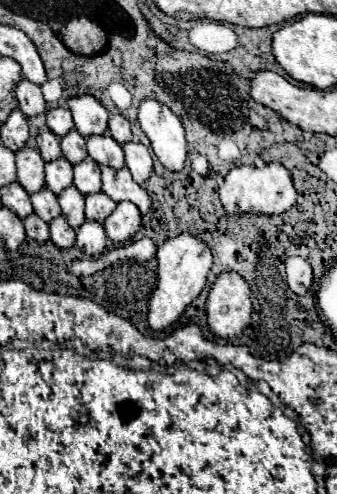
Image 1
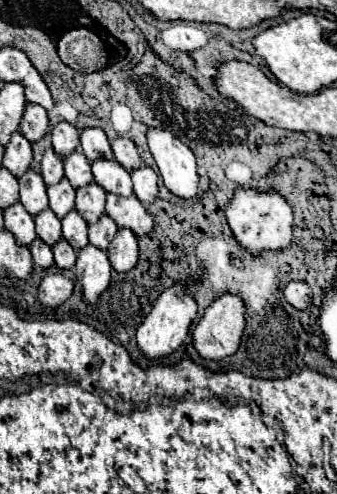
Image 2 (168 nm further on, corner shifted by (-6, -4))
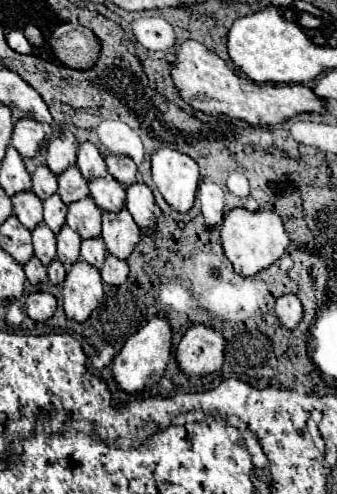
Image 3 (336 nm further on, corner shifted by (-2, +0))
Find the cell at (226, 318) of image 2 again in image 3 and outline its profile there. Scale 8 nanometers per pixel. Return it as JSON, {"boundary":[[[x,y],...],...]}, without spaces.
{"boundary":[[[204,325],[190,327],[176,347],[178,371],[186,377],[202,377],[214,373],[224,363],[224,339]]]}

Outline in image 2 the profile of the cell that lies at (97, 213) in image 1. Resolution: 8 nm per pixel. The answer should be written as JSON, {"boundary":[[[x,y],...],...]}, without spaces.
{"boundary":[[[102,213],[98,223],[88,225],[88,241],[92,245],[98,245],[100,249],[108,249],[116,231],[118,231],[118,225],[114,223],[114,219],[108,213]]]}

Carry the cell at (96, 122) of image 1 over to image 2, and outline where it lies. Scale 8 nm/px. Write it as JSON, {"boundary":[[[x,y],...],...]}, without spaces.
{"boundary":[[[84,127],[80,133],[80,145],[88,161],[94,161],[98,157],[112,157],[110,141],[100,127]]]}

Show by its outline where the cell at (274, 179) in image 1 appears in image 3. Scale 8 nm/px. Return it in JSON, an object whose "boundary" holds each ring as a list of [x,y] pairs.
{"boundary":[[[242,207],[232,209],[220,225],[220,237],[222,237],[222,247],[228,261],[232,263],[234,271],[242,277],[252,277],[258,271],[276,263],[284,255],[290,243],[288,233],[284,231],[282,219],[270,209],[260,209],[260,211],[248,211]]]}

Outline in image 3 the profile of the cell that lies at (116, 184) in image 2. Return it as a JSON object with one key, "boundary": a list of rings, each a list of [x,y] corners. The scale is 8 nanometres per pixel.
{"boundary":[[[106,175],[98,181],[90,181],[90,195],[94,199],[94,203],[100,207],[100,211],[122,211],[124,209],[124,199],[126,193],[122,189],[122,185],[118,185],[118,181],[114,181],[114,177]]]}

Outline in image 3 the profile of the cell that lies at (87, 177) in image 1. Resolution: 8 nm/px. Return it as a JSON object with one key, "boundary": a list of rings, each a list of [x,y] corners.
{"boundary":[[[88,197],[88,199],[76,201],[74,205],[68,205],[66,223],[82,239],[92,239],[92,237],[100,235],[100,217],[102,217],[100,209]]]}

